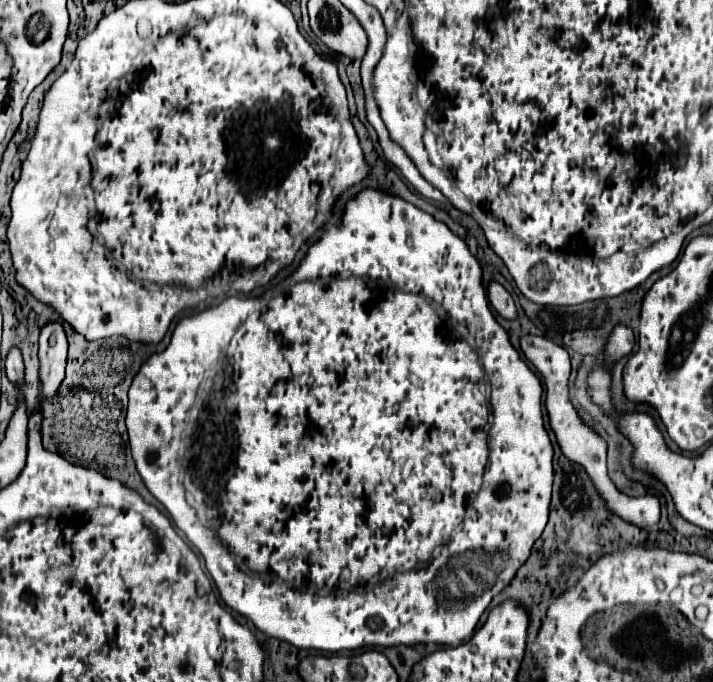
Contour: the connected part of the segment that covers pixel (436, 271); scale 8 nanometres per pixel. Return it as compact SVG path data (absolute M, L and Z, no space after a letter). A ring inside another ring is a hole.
M372 188L362 190L346 204L344 222L328 228L322 238L310 246L298 270L282 284L264 292L260 298L228 296L218 306L182 318L172 332L168 348L142 364L132 380L128 398L126 426L130 452L150 494L166 506L174 524L204 556L206 570L214 578L222 600L232 610L252 620L260 632L286 640L296 648L338 652L398 644L414 646L432 642L458 646L468 642L494 594L510 584L548 522L552 444L542 420L542 384L512 348L506 330L490 312L478 260L470 254L464 240L452 234L444 222L402 198ZM432 302L442 306L450 318L464 324L468 338L474 338L476 346L470 346L468 338L460 336L452 322L440 320L440 312ZM220 378L226 378L226 384L222 384ZM490 414L498 416L492 424L488 422ZM194 450L206 450L206 458L192 454ZM216 472L218 488L208 482L208 476ZM484 472L486 492L480 492ZM436 546L442 546L442 550L440 556L432 558ZM394 574L400 574L400 582L386 582L394 578Z

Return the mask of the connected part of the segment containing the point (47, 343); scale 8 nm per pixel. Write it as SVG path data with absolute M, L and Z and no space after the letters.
M58 322L46 324L40 332L40 352L38 352L42 400L54 396L54 392L60 388L64 380L66 350L68 350L68 342L64 328Z

